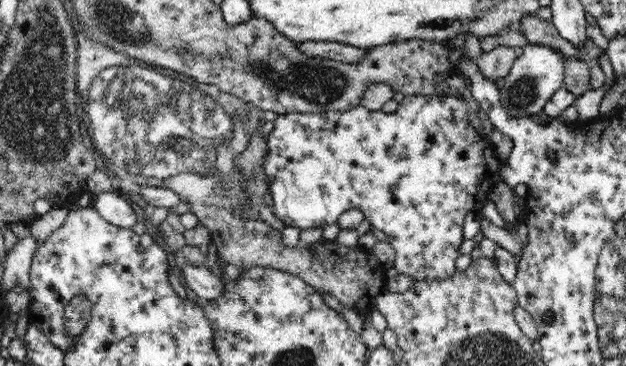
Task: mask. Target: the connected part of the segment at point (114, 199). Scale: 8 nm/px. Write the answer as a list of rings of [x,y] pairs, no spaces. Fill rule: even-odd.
[[[116,191],[101,192],[92,195],[93,207],[104,220],[122,228],[132,228],[138,220],[136,211],[126,199]]]

